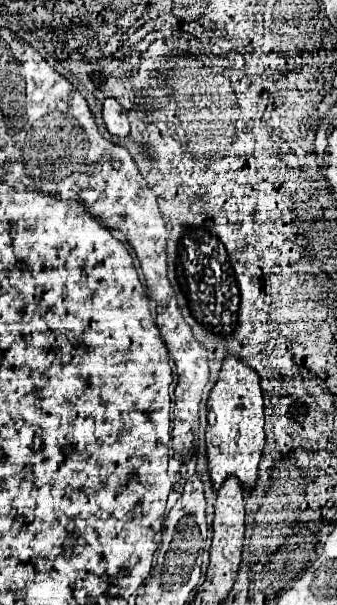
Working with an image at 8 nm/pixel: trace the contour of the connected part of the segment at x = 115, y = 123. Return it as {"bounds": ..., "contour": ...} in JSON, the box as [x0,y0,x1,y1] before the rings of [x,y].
{"bounds":[103,97,129,135],"contour":[[[109,97],[103,101],[103,121],[109,129],[109,133],[113,135],[127,135],[129,133],[129,121],[127,121],[127,115],[123,111],[123,107],[119,105],[117,99]]]}

